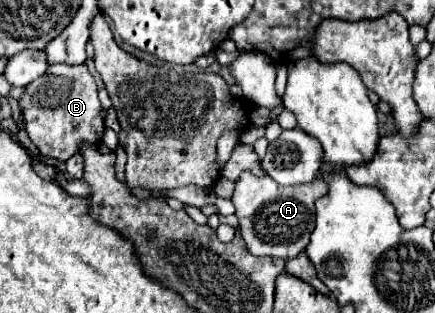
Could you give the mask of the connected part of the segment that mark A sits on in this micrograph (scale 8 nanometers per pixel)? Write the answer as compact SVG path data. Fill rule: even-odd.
M245 171L235 183L235 193L231 201L237 209L235 215L239 219L239 227L243 229L243 239L249 253L281 257L287 261L305 251L309 237L315 229L315 201L323 197L323 193L327 195L327 189L329 187L321 177L305 185L281 187L275 185L269 175L255 177Z

